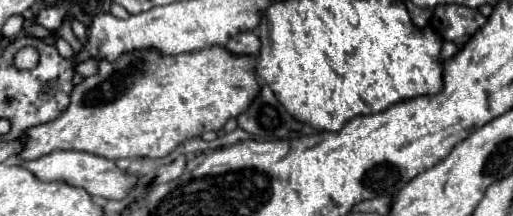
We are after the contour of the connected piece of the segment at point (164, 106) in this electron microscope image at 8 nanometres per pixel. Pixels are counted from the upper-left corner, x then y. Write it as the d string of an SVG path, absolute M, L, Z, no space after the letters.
M213 46L213 48L205 48L205 50L195 50L195 52L189 52L189 54L175 54L175 56L163 56L159 54L157 50L137 50L137 52L127 52L123 56L119 56L117 62L107 62L107 60L101 60L99 62L99 74L97 76L91 76L91 78L85 78L79 86L73 88L71 92L71 102L67 106L67 110L51 120L51 122L45 122L45 124L39 124L39 126L33 126L33 128L27 128L21 136L27 136L27 148L23 148L23 152L19 152L19 160L37 160L45 154L51 154L55 150L79 150L79 152L89 152L89 154L95 154L95 156L103 156L103 158L109 158L109 160L117 160L117 158L139 158L139 156L149 156L149 158L163 158L167 154L171 154L181 142L189 140L189 138L195 138L195 136L201 136L203 132L207 130L221 130L225 126L225 122L229 118L235 118L239 116L241 112L247 110L247 106L251 104L251 100L259 94L259 84L253 76L253 68L255 68L255 62L257 58L255 56L233 56L229 54L223 46Z

